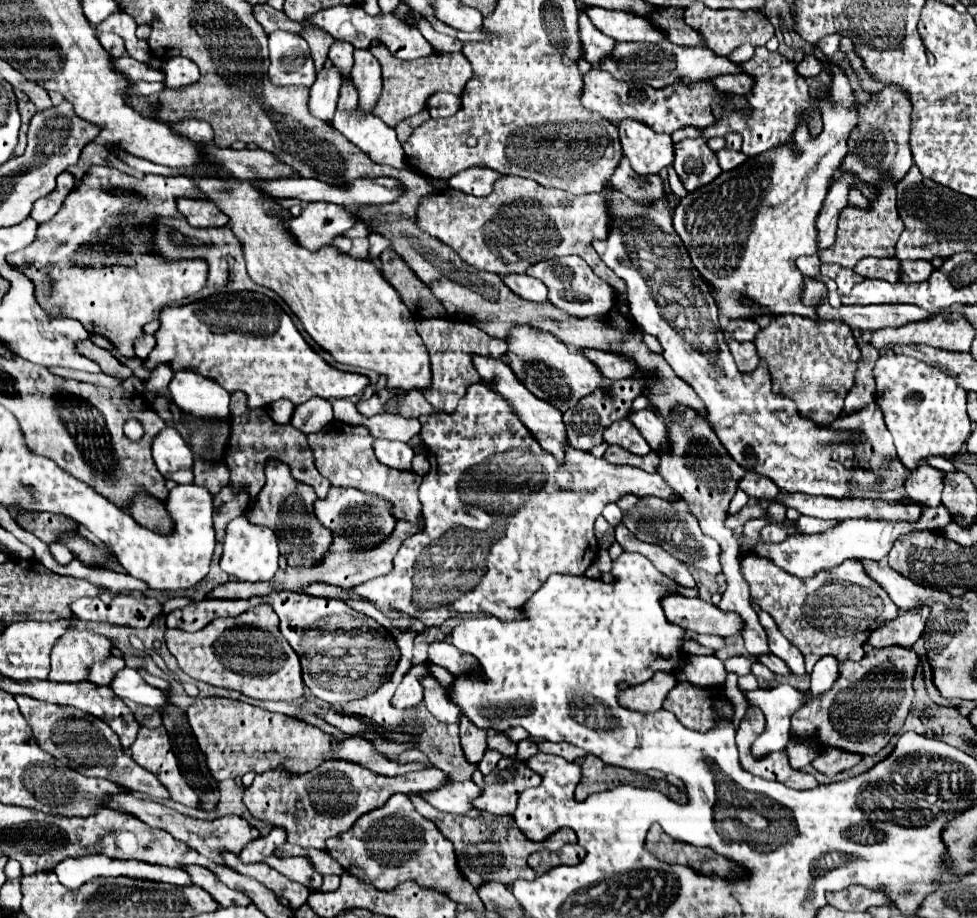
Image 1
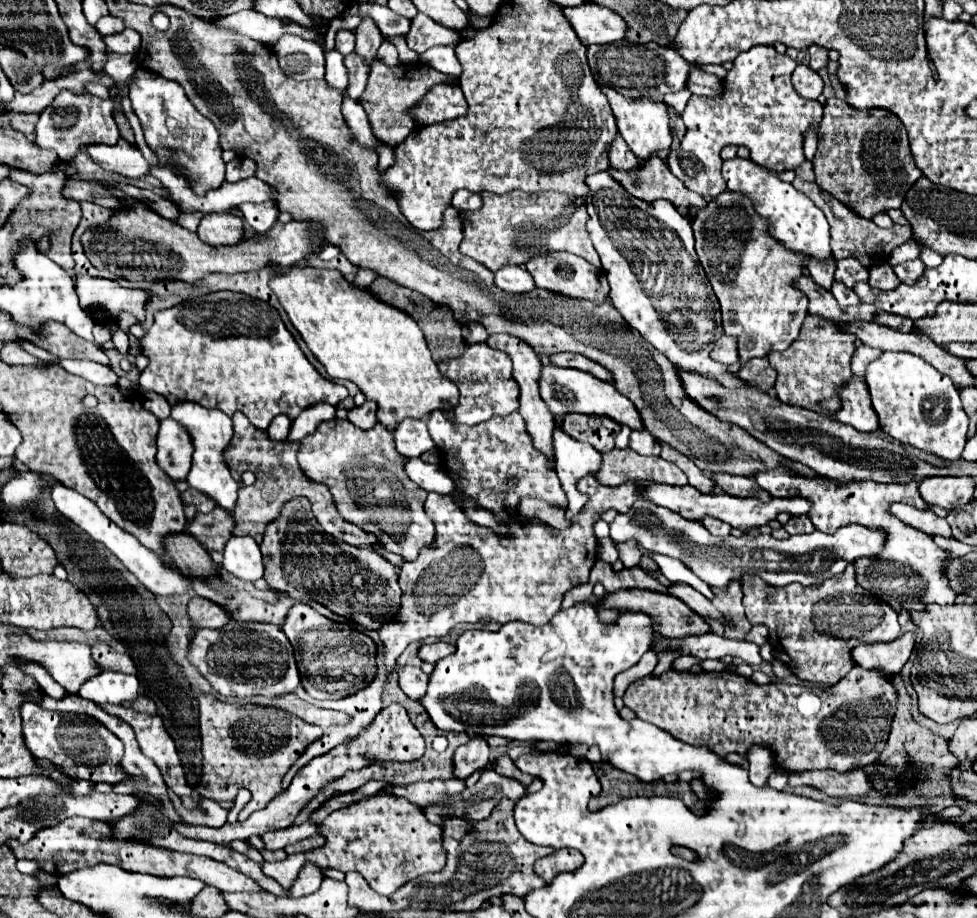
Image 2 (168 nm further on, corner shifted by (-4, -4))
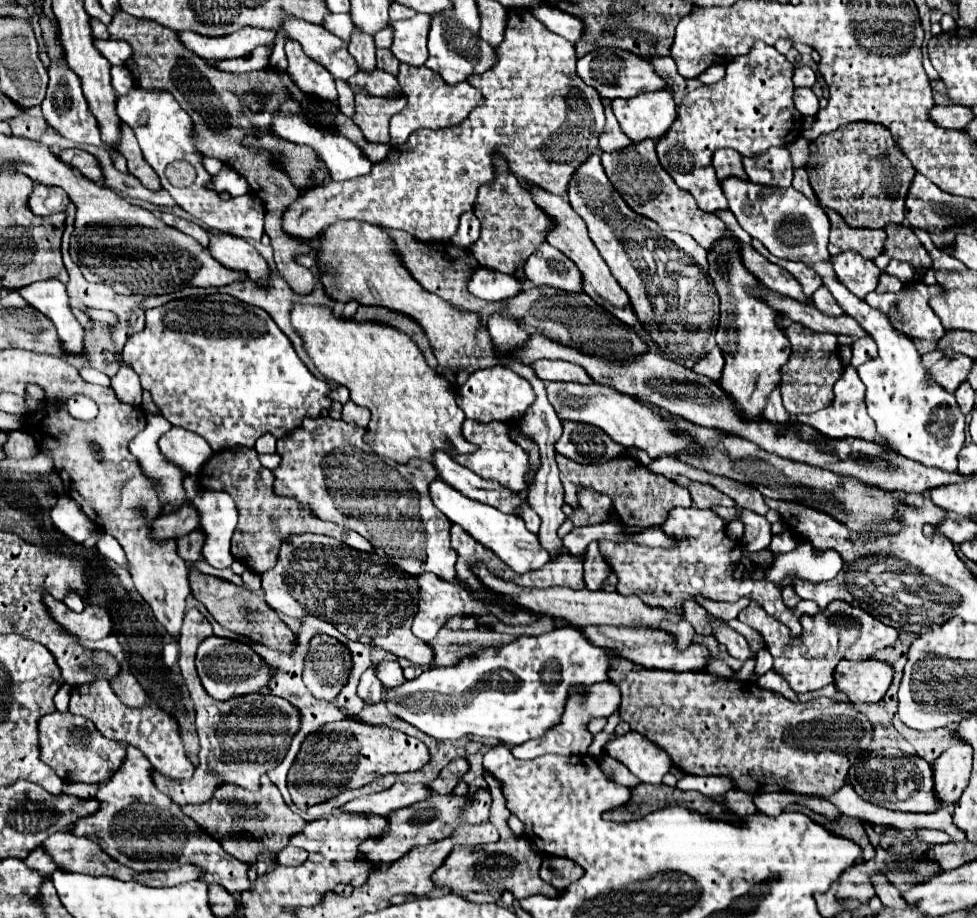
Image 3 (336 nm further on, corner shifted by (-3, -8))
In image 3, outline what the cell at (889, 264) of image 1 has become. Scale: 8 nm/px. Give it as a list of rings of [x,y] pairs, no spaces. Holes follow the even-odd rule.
[[[884,272],[880,276],[880,284],[878,284],[876,292],[898,292],[900,288],[904,288],[904,284],[900,280],[896,280],[896,276],[890,276],[888,272]]]

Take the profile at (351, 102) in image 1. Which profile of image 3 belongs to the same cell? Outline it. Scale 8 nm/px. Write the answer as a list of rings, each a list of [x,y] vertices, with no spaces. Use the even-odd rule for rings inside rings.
[[[354,28],[348,50],[360,64],[360,70],[374,70],[376,68],[376,48],[374,48],[374,36],[362,32],[360,28]]]

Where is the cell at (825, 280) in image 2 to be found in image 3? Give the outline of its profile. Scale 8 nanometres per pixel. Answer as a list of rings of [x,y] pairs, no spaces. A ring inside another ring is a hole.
[[[818,288],[818,290],[816,290],[816,296],[814,296],[812,300],[814,300],[814,306],[816,306],[820,312],[828,314],[828,316],[842,316],[842,314],[844,314],[844,310],[838,306],[836,298],[828,292],[828,288]]]

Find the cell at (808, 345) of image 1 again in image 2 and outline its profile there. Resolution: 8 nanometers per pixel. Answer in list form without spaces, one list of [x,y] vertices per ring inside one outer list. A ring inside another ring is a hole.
[[[807,316],[799,338],[785,352],[769,352],[767,360],[777,372],[777,398],[791,406],[809,408],[823,416],[833,416],[841,410],[839,392],[851,380],[851,356],[855,352],[855,338],[843,332],[835,322]]]

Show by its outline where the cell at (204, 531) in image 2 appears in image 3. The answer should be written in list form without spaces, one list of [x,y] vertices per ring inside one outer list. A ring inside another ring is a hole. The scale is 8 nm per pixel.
[[[194,530],[194,532],[190,532],[188,536],[182,536],[182,538],[176,542],[178,554],[180,554],[188,564],[198,562],[198,560],[202,560],[202,556],[200,556],[200,544],[204,544],[204,536],[200,536],[200,530]]]

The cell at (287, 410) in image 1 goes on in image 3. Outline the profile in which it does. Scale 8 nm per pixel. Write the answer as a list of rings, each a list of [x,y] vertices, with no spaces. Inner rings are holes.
[[[264,434],[262,438],[258,438],[254,450],[258,454],[272,454],[272,452],[276,452],[276,438],[272,434]]]

